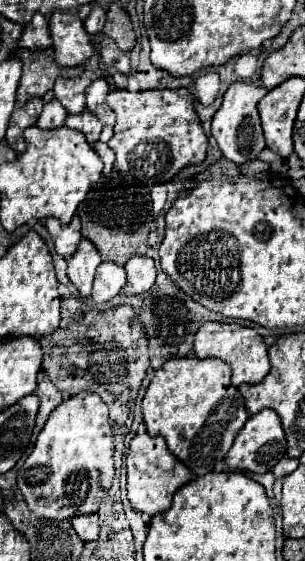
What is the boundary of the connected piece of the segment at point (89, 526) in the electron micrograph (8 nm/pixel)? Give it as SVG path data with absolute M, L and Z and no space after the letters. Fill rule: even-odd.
M79 515L79 517L73 517L71 523L83 541L95 541L99 537L97 515Z

